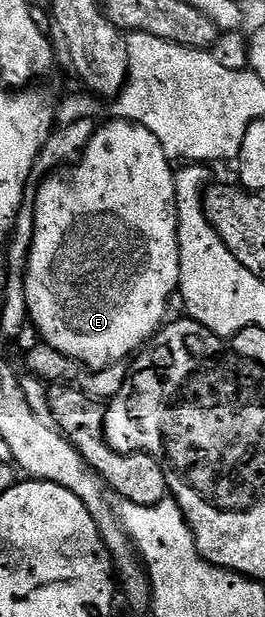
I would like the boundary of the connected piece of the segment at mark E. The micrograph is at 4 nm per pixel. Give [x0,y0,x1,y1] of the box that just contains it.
[26,119,180,369]

